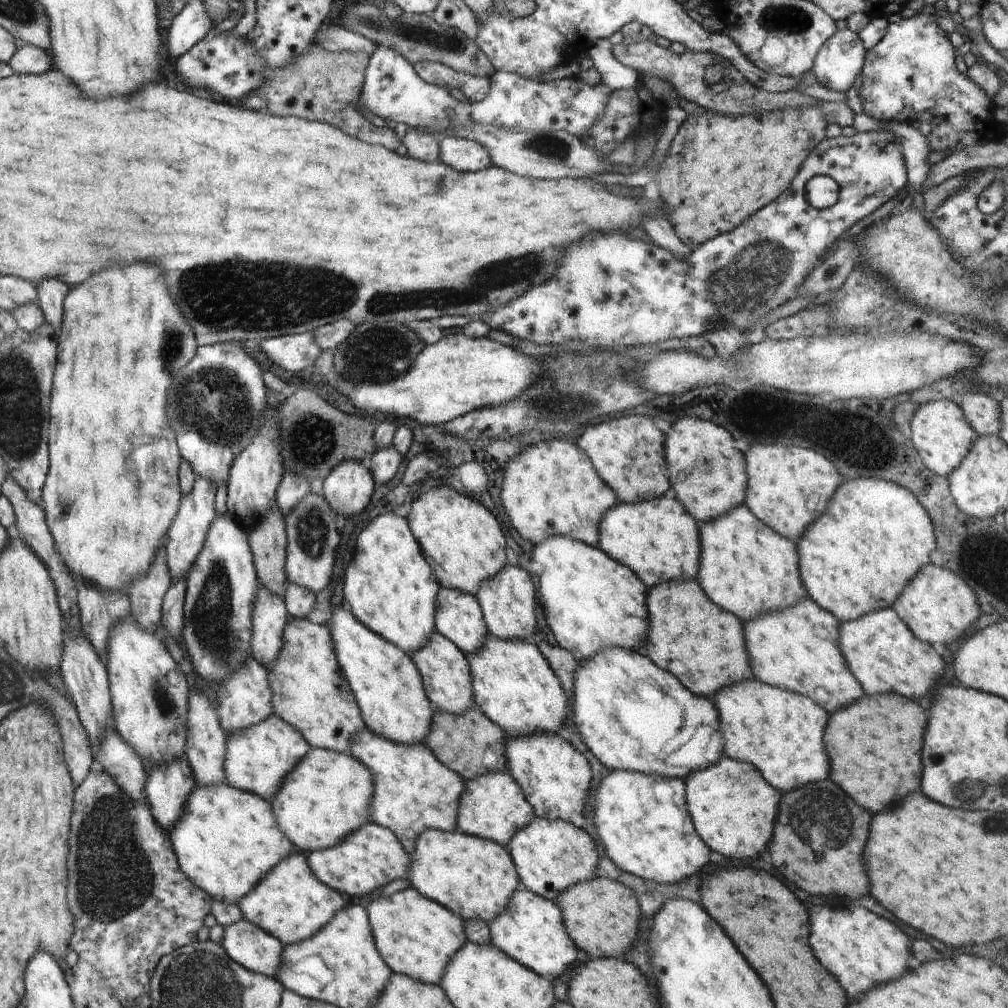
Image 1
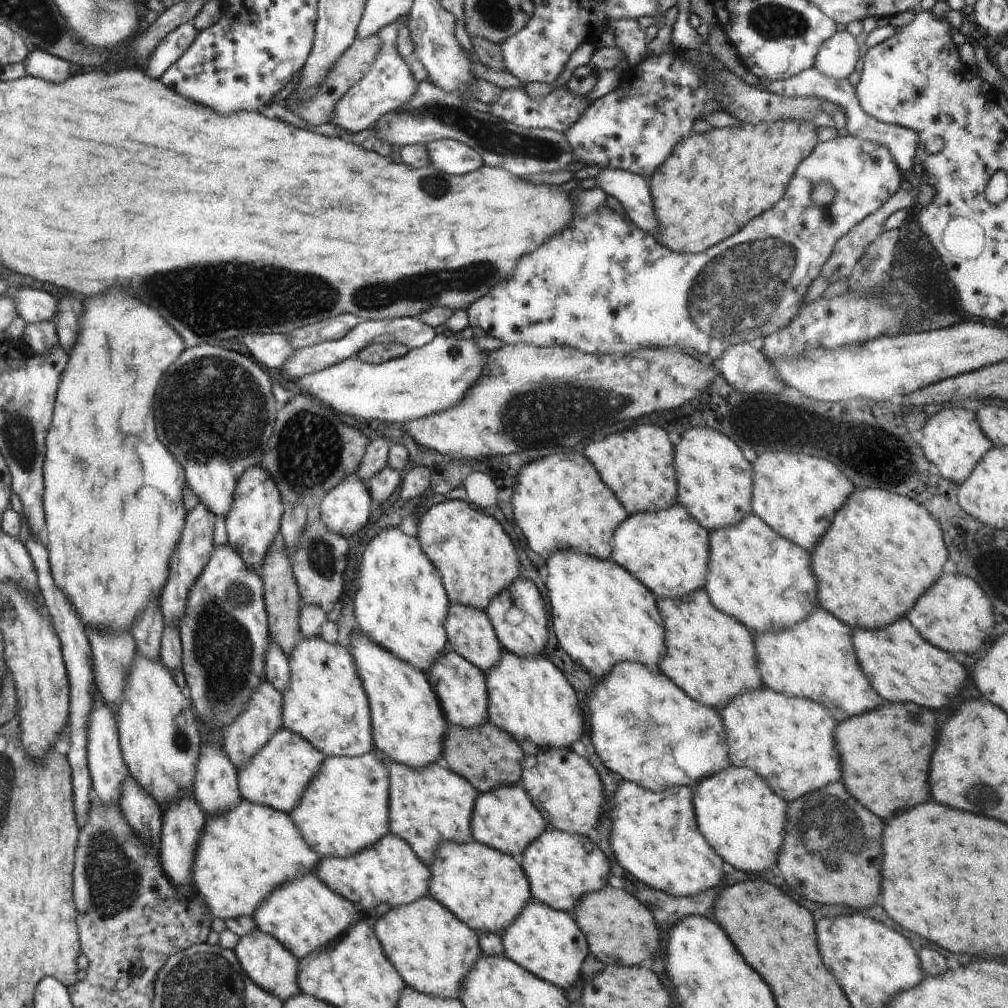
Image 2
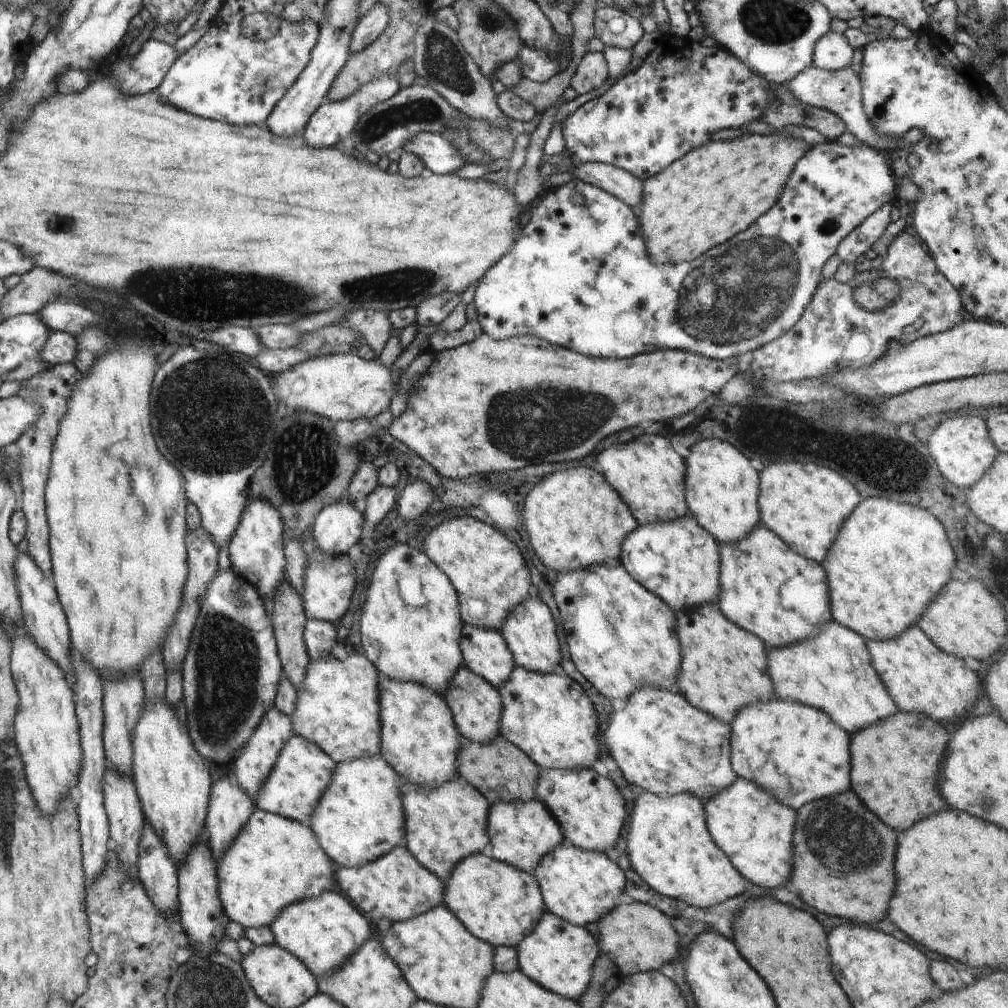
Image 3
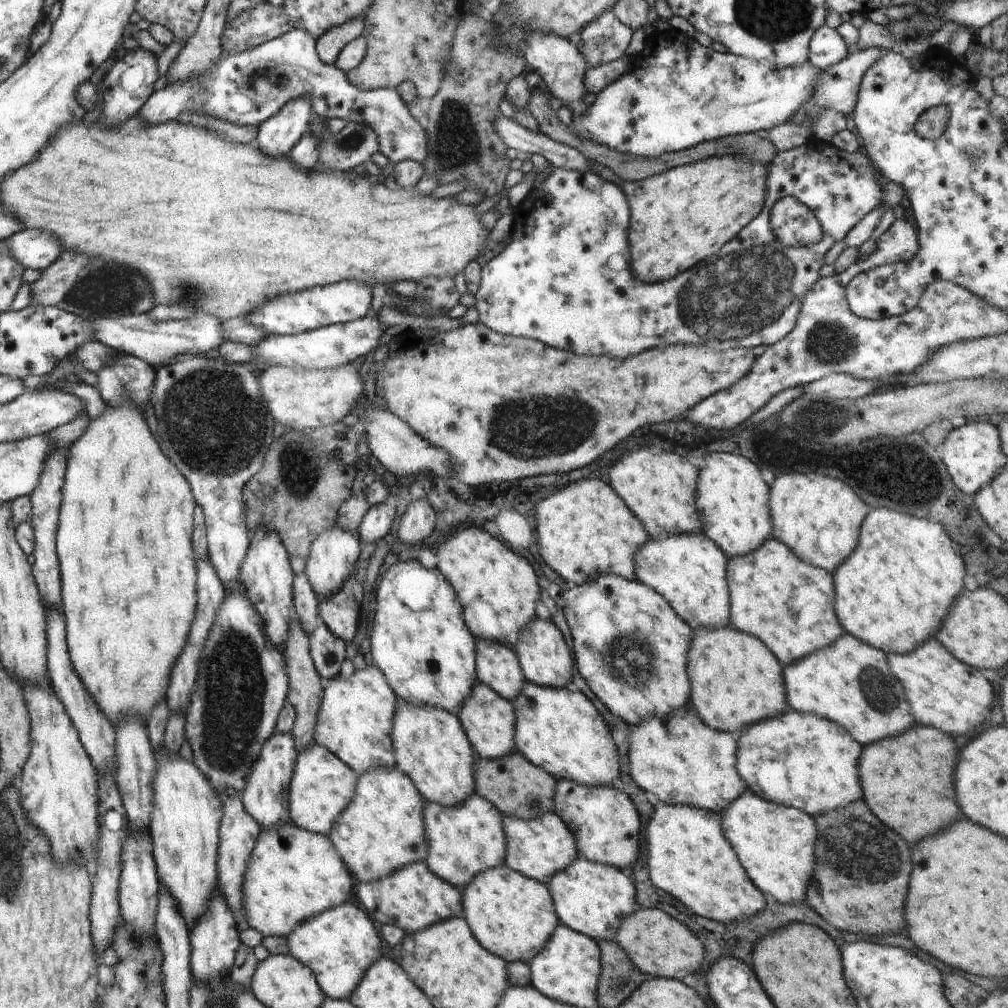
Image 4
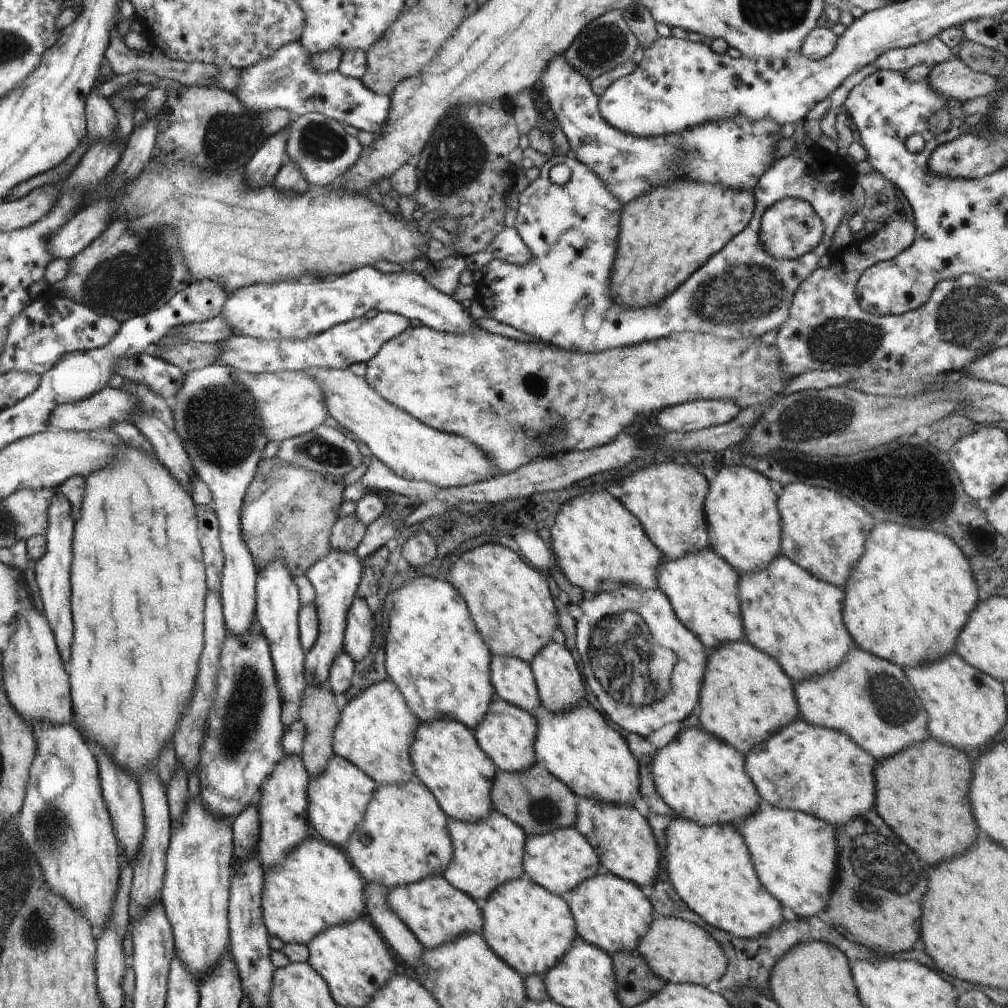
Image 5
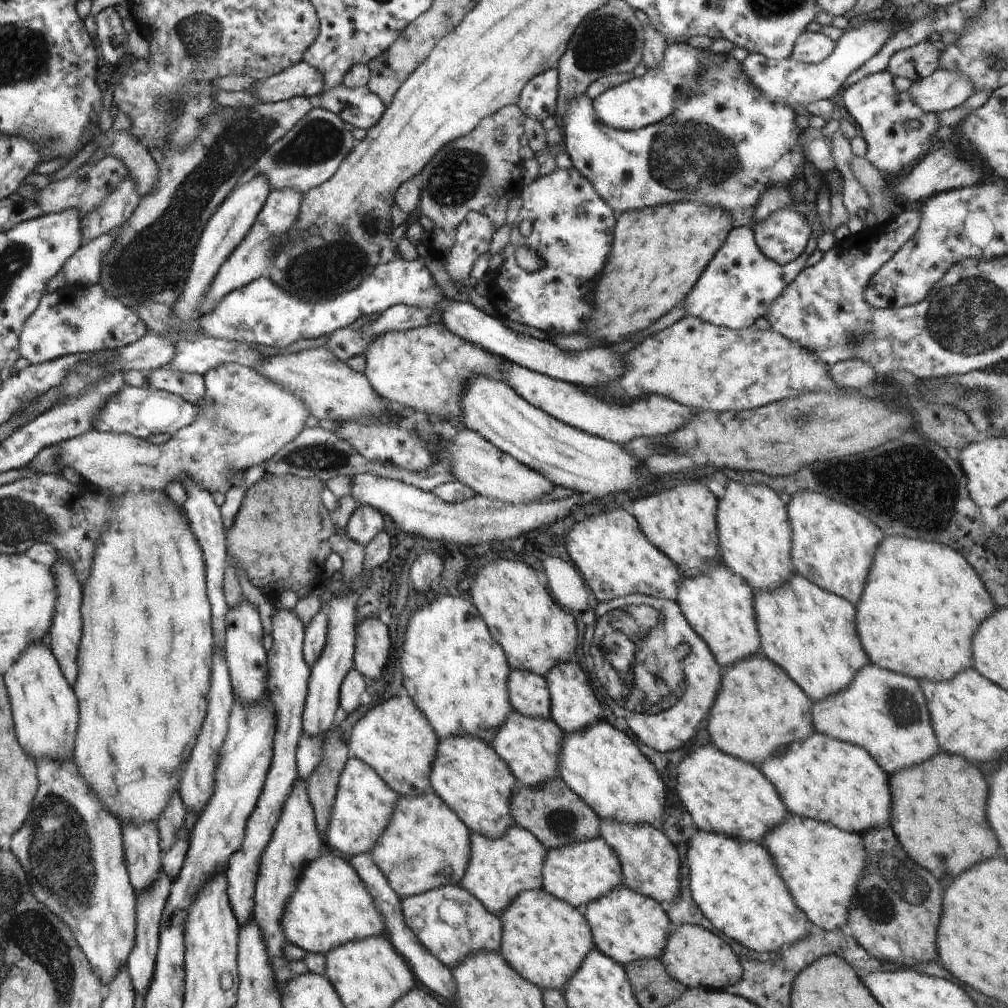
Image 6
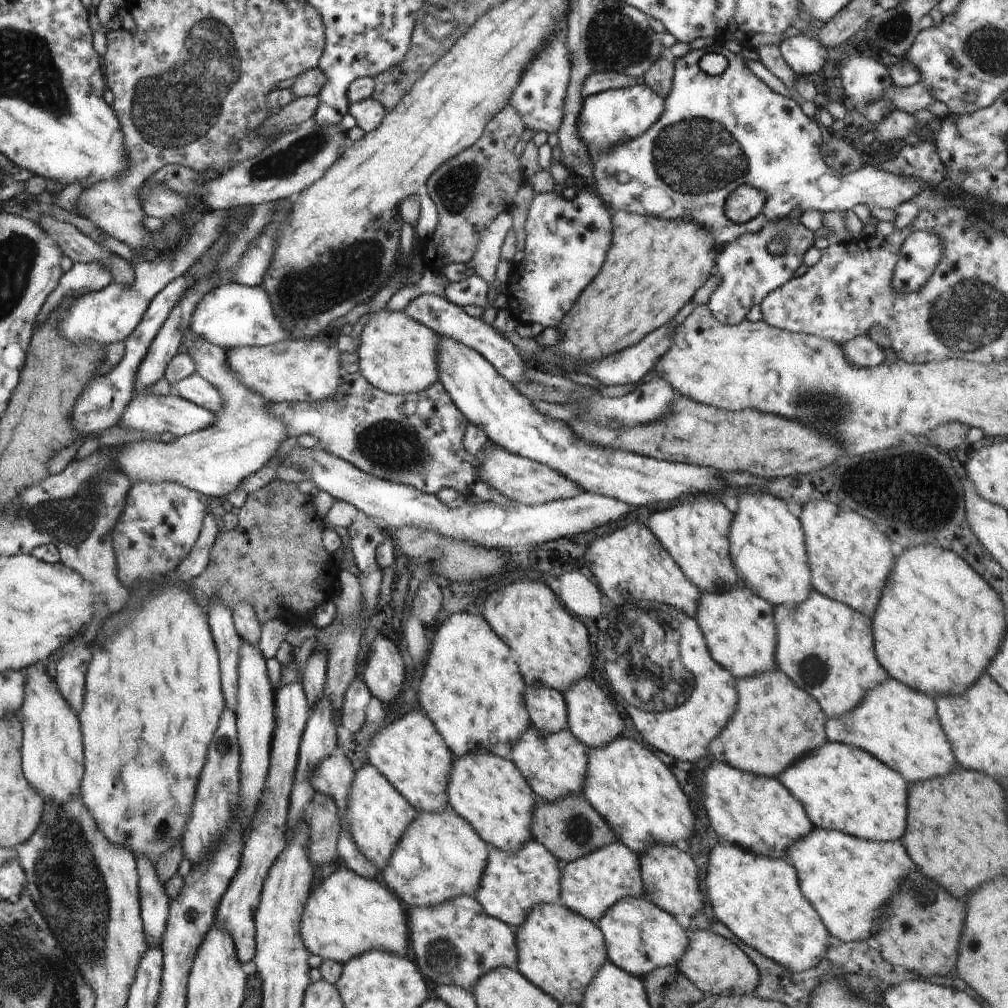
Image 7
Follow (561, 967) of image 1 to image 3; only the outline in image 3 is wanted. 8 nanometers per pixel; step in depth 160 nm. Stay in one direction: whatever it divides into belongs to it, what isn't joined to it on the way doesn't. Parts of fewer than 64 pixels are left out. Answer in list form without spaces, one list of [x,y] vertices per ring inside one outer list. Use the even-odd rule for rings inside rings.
[[[545,911],[530,934],[518,942],[516,960],[519,970],[546,990],[579,1002],[592,985],[592,964],[600,955],[597,939],[590,929],[576,926]]]

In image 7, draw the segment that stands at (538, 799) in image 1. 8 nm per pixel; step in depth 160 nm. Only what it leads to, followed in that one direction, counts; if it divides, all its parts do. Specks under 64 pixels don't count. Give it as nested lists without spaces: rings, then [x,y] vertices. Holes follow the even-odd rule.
[[[656,845],[648,853],[640,855],[641,879],[643,882],[642,899],[653,902],[673,917],[686,914],[696,916],[704,906],[704,896],[698,885],[698,867],[685,848],[681,846]]]

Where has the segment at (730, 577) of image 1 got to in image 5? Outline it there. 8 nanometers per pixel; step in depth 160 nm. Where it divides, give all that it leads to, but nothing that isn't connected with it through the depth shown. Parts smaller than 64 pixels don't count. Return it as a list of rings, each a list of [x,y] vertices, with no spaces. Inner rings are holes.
[[[781,553],[766,570],[739,574],[738,602],[747,641],[769,655],[793,683],[836,670],[857,645],[842,618],[842,587],[824,582]]]

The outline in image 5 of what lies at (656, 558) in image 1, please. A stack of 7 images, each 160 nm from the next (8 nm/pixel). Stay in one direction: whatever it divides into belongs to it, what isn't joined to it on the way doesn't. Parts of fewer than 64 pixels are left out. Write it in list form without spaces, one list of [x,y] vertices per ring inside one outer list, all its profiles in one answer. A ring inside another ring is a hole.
[[[710,547],[690,552],[678,560],[663,557],[656,570],[658,589],[669,599],[678,621],[702,642],[707,651],[746,639],[738,602],[738,580],[740,577],[734,568]]]

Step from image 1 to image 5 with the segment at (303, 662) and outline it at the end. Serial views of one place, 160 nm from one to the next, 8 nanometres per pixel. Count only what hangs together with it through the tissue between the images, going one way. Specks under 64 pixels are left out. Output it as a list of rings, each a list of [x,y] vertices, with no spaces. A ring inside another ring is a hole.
[[[388,679],[382,680],[346,702],[332,734],[332,752],[360,768],[377,785],[402,786],[408,780],[415,780],[410,744],[414,742],[418,724],[419,719],[410,712],[400,690]]]

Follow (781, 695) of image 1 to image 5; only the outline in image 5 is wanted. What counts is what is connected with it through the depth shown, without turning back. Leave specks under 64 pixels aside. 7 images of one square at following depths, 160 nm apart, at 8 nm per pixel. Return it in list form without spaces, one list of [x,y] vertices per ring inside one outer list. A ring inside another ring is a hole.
[[[794,722],[780,732],[744,755],[743,772],[762,800],[777,808],[813,815],[830,825],[846,824],[874,808],[872,770],[876,762],[846,734],[806,722]]]

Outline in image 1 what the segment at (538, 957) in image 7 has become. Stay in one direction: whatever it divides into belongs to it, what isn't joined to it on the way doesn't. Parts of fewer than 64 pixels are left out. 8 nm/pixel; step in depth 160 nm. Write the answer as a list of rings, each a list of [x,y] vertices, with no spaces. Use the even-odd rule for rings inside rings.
[[[426,829],[418,836],[415,852],[410,856],[408,880],[411,886],[423,897],[439,902],[464,921],[493,921],[507,907],[514,891],[521,887],[513,858],[505,847],[460,830]]]

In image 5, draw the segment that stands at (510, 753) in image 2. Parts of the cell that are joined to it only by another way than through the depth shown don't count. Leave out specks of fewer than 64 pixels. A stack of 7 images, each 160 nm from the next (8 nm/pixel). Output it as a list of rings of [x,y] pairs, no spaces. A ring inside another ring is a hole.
[[[538,763],[532,764],[522,772],[507,772],[496,768],[490,800],[495,811],[520,826],[526,835],[546,834],[554,828],[560,830],[568,826],[574,827],[576,824],[574,820],[578,797]]]

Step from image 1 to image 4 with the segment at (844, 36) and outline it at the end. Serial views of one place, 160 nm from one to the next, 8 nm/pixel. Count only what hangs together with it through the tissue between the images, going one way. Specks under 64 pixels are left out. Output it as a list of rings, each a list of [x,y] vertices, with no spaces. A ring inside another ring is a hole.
[[[826,25],[814,32],[809,44],[808,62],[820,70],[838,63],[849,54],[849,46],[842,36]]]

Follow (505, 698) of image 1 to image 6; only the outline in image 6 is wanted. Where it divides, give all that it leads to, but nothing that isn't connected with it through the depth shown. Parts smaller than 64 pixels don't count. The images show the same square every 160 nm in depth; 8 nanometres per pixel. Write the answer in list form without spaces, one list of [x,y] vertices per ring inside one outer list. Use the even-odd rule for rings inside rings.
[[[606,720],[580,733],[566,735],[561,750],[559,773],[564,782],[601,818],[618,821],[630,826],[652,825],[661,828],[666,816],[666,784],[652,762],[646,757],[630,736],[615,729]]]

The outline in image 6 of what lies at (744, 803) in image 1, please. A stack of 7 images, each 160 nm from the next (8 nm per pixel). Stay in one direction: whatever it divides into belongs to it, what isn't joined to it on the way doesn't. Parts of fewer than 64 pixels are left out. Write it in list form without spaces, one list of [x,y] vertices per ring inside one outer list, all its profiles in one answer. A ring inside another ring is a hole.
[[[789,814],[783,822],[772,831],[765,834],[761,844],[773,856],[779,876],[786,881],[791,895],[804,911],[810,924],[823,928],[825,931],[846,930],[849,921],[849,906],[857,893],[857,886],[865,873],[867,854],[863,845],[863,838],[858,833],[840,830],[831,823],[823,823],[808,817]]]

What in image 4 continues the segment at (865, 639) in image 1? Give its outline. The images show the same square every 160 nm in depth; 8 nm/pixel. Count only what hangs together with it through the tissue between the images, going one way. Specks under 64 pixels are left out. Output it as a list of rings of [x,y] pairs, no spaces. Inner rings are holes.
[[[936,638],[910,654],[886,653],[890,670],[902,683],[915,722],[931,726],[952,736],[966,736],[974,732],[986,718],[994,702],[994,687],[984,678],[980,669],[960,662]]]

